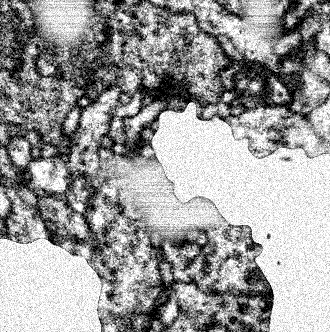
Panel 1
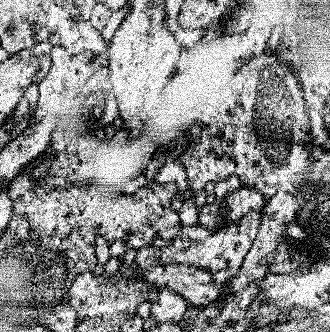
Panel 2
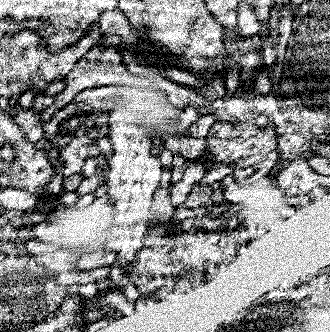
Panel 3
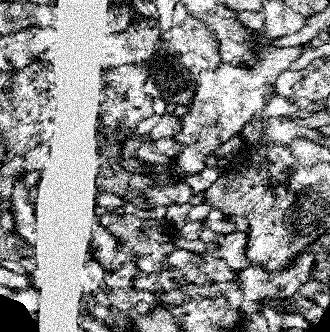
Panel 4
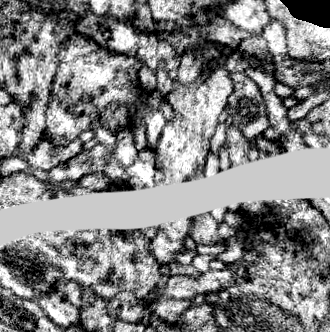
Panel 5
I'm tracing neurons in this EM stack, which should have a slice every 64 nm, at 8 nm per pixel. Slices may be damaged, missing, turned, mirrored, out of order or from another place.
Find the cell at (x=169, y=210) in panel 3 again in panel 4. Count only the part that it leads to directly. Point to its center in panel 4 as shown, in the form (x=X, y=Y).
(x=47, y=119)

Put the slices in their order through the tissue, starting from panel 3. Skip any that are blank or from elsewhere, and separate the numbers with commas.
3, 5, 1, 4, 2

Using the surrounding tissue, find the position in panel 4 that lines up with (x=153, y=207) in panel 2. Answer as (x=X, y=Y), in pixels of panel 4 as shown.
(x=147, y=187)

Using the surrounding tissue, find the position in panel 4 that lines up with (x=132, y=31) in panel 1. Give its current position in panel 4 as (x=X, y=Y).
(x=13, y=110)

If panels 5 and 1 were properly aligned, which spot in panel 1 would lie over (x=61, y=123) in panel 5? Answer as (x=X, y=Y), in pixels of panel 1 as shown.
(x=216, y=270)

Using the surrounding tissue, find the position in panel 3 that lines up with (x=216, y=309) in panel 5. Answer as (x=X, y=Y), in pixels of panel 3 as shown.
(x=55, y=299)

